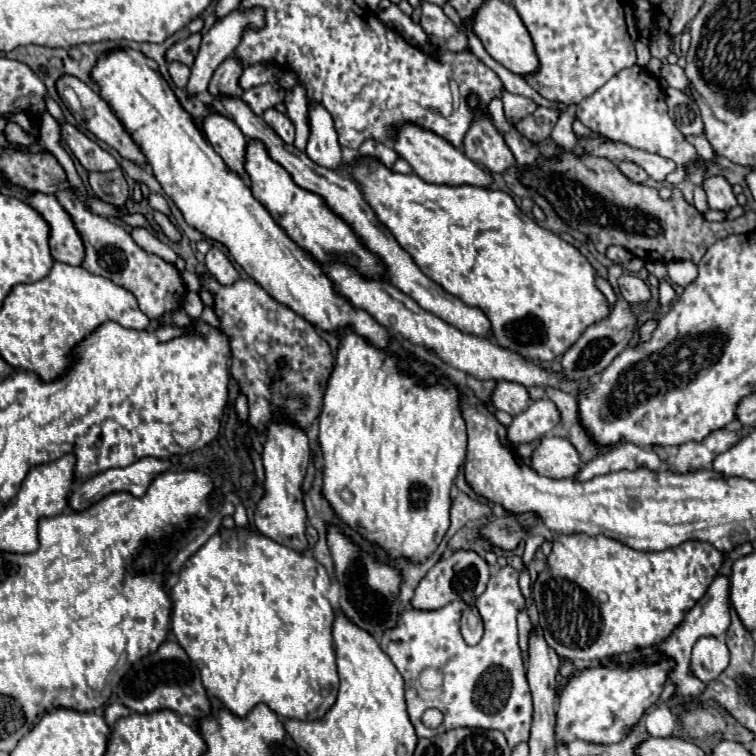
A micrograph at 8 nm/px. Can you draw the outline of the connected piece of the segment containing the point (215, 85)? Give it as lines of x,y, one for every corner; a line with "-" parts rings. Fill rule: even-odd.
234,55
224,59
220,63
220,67
214,71
212,75
212,81
210,81
210,87
208,91
216,97
216,95
236,95
240,85
240,73
244,71
244,65
242,61
238,61

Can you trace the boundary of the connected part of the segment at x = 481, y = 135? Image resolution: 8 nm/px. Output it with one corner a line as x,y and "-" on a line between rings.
476,117
464,139
466,157
490,169
490,173
504,173
514,167
514,155
504,143
502,135
496,131
486,117

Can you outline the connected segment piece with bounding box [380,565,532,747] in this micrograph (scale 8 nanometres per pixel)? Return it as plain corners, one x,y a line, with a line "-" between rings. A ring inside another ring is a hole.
510,565
502,567
490,577
486,591
476,599
476,609
484,621
484,637
476,647
466,645
460,635
460,617
464,609
464,601
452,601
434,611
402,611
396,629
388,629
388,633
382,635
382,651
404,677
408,717
418,737
434,737
456,727
498,729
506,735
508,745
516,747
518,743
528,741
532,723
532,697
524,675
516,627
518,613
526,609
524,595
518,587
518,571
-
430,667
438,669
442,675
442,687
436,689
434,695
432,691
418,687
420,673
-
502,669
508,673
502,673
-
428,707
434,707
444,715
442,725
436,729
422,725
422,713

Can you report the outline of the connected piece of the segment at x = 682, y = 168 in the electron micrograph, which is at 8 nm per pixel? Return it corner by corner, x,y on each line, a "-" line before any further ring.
632,65
616,73
608,83
604,83
596,93
592,93
592,97
586,97
576,105
576,117
586,127
612,141
620,141
636,149
644,149
648,153
674,159
678,167
674,173
666,177
666,183
670,185
678,185
688,177
686,167
692,161
700,163
700,155
696,153
696,149
684,139
684,135
676,129
674,121
668,117
660,81
644,67

